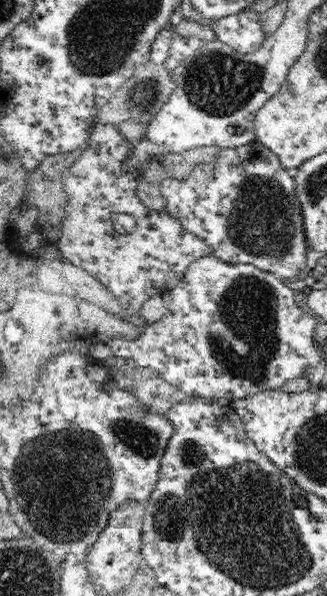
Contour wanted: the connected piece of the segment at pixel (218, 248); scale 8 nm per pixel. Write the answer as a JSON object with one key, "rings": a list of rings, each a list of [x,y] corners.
{"rings":[[[258,140],[220,149],[212,163],[198,165],[184,181],[166,179],[162,183],[162,193],[168,203],[166,211],[172,214],[184,229],[204,241],[208,251],[222,261],[252,264],[258,269],[276,274],[280,279],[296,278],[300,271],[306,271],[308,251],[311,249],[294,172],[284,167],[278,156]]]}

